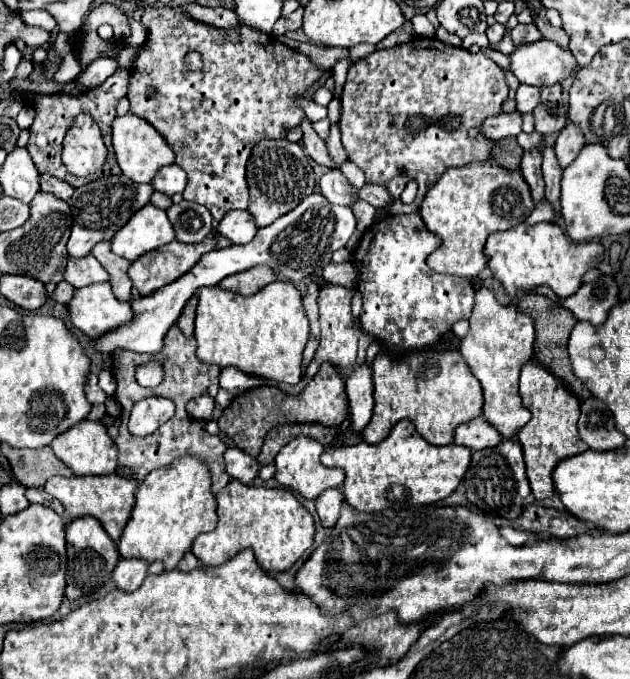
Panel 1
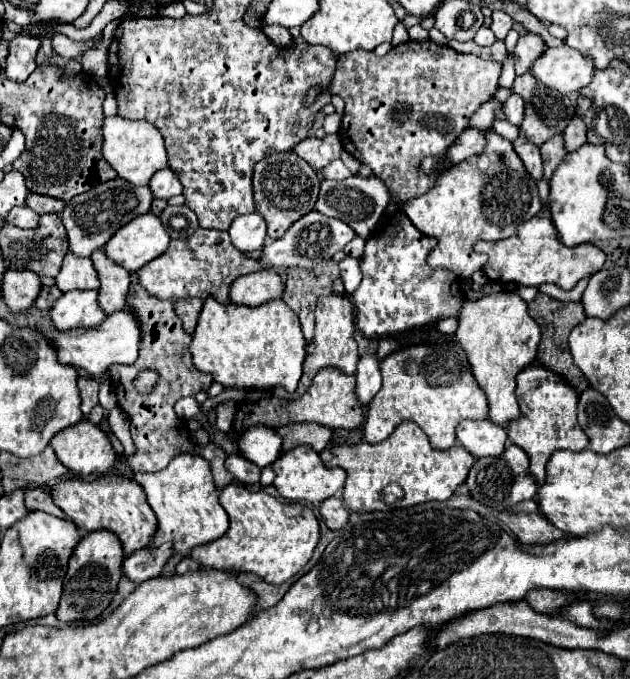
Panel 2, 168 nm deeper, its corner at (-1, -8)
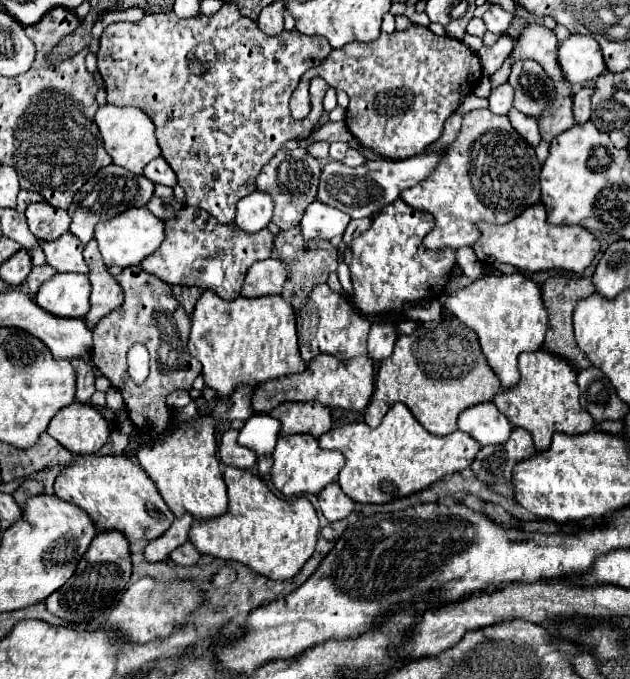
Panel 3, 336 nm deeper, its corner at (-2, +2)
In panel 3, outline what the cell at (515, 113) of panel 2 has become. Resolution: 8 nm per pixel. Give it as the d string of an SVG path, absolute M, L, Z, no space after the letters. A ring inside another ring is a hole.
M502 84L490 92L488 110L494 114L508 114L508 110L512 108L512 98L514 98L514 88L510 84Z

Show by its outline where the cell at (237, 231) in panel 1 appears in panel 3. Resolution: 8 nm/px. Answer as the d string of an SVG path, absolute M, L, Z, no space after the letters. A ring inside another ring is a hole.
M254 190L250 196L246 196L238 202L234 222L244 232L258 232L268 226L268 222L272 218L272 210L274 210L272 196L266 192Z

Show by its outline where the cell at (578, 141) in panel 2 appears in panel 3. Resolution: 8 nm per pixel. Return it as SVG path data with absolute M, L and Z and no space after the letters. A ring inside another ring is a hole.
M584 86L574 94L574 118L578 124L584 124L590 120L590 98L592 98L592 88Z

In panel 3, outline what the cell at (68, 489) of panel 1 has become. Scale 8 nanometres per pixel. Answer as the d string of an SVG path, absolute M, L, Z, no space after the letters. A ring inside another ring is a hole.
M82 456L66 466L56 482L54 494L86 510L100 532L118 530L128 542L154 540L162 536L174 522L174 514L162 500L156 484L146 476L140 464L126 456Z

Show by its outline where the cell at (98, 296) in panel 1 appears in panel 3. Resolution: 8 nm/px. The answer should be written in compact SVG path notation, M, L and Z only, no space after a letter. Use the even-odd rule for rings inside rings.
M54 274L34 296L34 302L60 318L82 318L90 310L90 282L86 274Z

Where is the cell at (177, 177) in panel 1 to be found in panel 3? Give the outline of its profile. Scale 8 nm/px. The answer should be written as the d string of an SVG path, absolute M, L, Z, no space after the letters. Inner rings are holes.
M156 158L150 164L146 164L144 168L144 176L148 180L152 180L154 184L164 184L164 186L176 186L176 174L174 170L168 166L168 162L164 158Z

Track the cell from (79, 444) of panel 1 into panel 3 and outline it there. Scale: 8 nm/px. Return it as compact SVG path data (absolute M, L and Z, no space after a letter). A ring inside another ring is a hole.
M88 404L64 406L50 422L48 434L72 454L96 454L110 436L110 426L102 414Z

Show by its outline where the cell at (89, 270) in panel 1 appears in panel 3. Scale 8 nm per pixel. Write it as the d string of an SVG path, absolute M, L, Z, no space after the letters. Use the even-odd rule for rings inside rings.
M66 232L54 242L42 242L42 250L46 254L46 262L56 270L56 272L80 272L88 274L88 264L84 262L82 250L84 246L80 240Z

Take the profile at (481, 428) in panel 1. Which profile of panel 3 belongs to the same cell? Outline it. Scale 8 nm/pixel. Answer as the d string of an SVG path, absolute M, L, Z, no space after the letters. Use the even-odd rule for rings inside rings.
M494 402L466 408L458 416L458 428L472 436L480 446L502 444L512 432L508 418L494 406Z

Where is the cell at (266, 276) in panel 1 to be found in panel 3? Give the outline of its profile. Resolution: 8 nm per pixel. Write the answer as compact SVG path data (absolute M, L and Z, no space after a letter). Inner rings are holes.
M274 258L260 260L250 266L242 286L242 296L258 298L258 296L280 294L284 282L286 282L286 266L280 260Z

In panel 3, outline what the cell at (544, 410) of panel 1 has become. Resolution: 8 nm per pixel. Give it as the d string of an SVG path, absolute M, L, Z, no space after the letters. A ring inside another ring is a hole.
M522 352L518 358L520 382L510 390L500 390L494 396L494 404L498 410L512 422L512 426L524 428L532 434L538 450L546 450L550 446L550 438L554 432L564 434L584 434L592 430L594 418L580 406L578 402L578 384L576 370L566 364L566 360L546 352Z

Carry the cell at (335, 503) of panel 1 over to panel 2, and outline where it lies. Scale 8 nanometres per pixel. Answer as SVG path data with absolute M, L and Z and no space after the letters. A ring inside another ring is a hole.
M335 496L321 502L319 514L321 514L321 518L329 530L341 530L349 520L349 510L345 508L343 500L335 498Z

